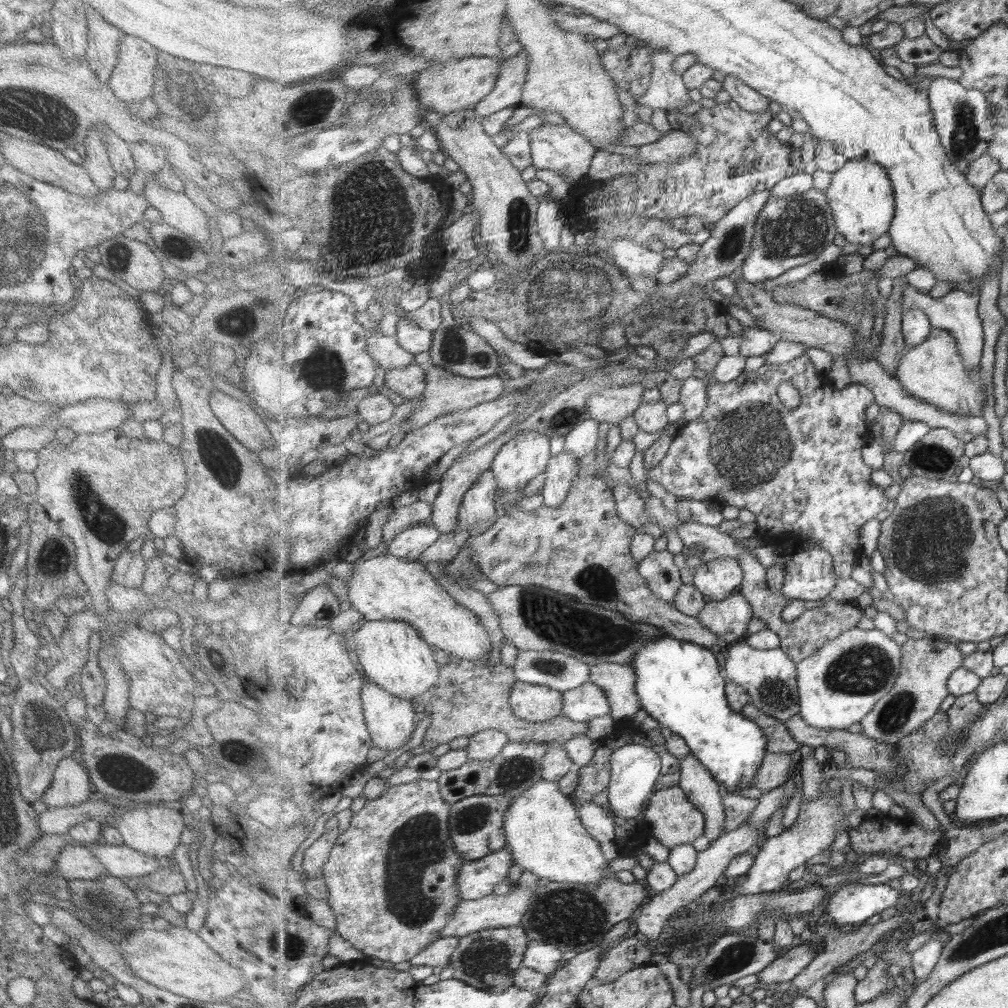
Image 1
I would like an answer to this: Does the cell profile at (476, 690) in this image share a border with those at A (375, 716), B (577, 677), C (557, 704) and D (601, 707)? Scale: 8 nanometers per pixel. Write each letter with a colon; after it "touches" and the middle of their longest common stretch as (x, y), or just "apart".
A: touches (415, 707)
B: touches (514, 673)
C: touches (520, 716)
D: touches (573, 719)

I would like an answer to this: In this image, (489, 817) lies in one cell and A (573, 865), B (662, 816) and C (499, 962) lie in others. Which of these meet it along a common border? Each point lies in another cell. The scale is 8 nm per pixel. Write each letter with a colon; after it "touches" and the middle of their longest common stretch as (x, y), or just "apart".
A: touches (504, 822)
B: apart
C: apart

